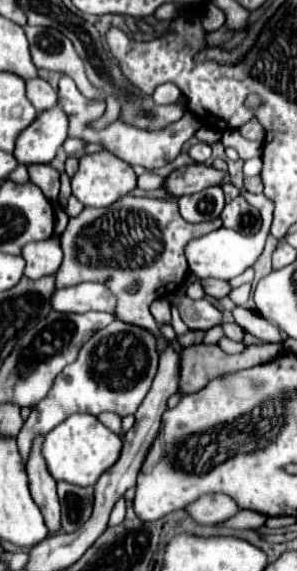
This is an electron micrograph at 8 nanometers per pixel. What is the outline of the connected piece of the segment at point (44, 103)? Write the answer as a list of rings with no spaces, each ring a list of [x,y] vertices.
[[[28,79],[26,95],[38,113],[52,109],[58,103],[58,91],[44,79]]]

